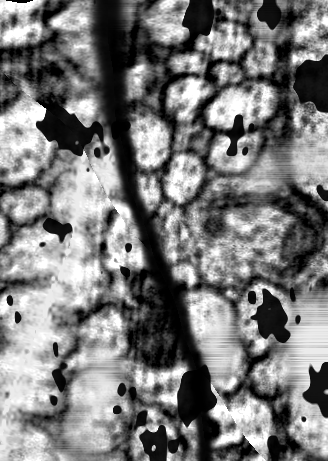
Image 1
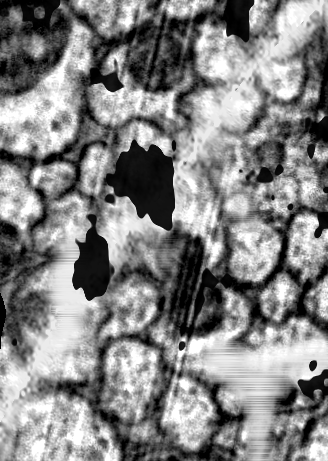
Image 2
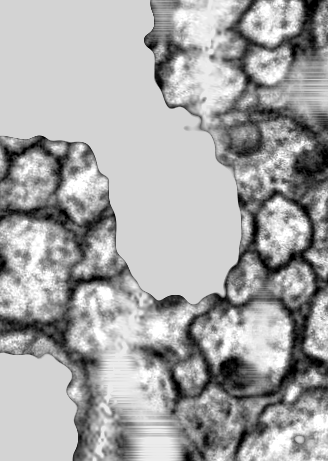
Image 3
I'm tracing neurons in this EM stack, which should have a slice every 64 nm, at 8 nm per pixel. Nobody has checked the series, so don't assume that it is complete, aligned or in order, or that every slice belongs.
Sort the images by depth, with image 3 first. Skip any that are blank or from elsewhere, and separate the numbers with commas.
3, 2, 1

